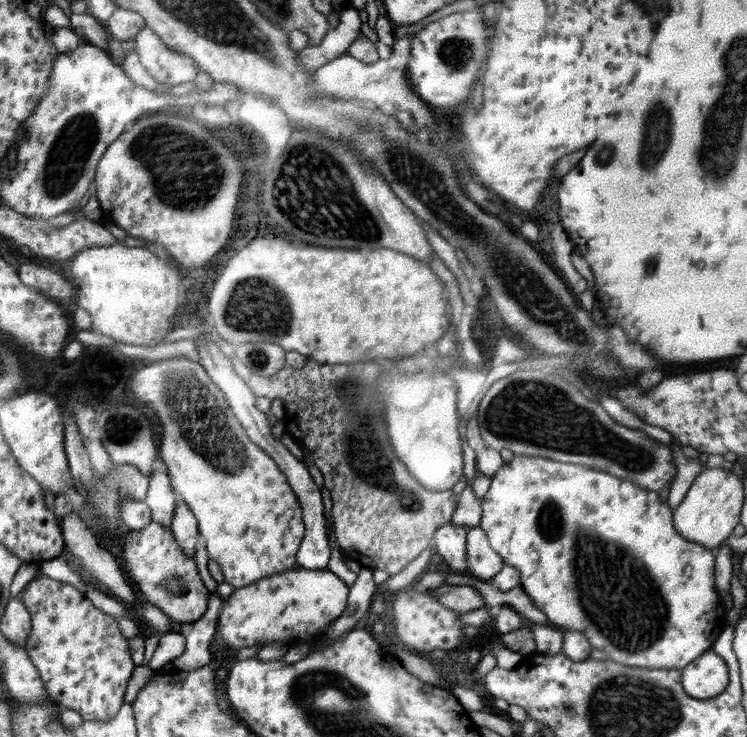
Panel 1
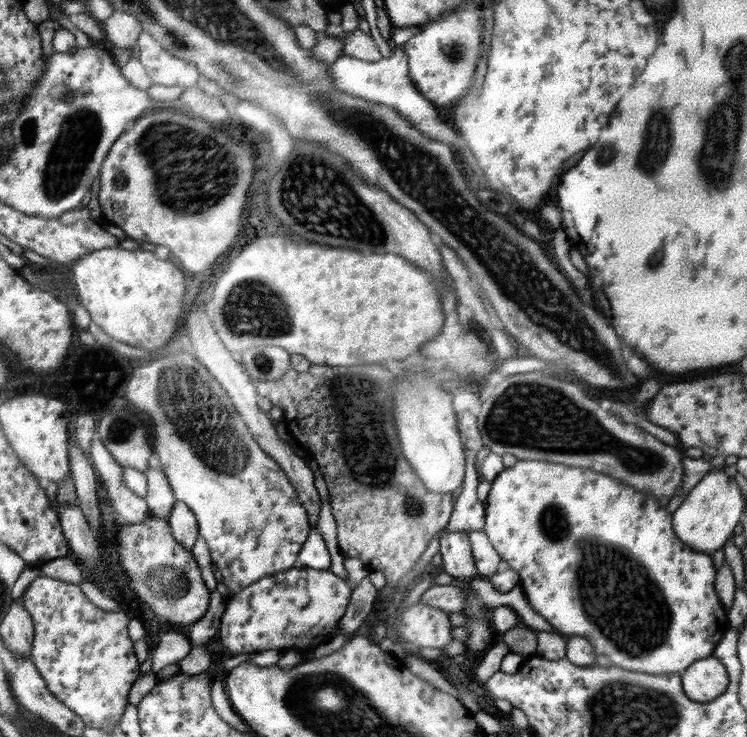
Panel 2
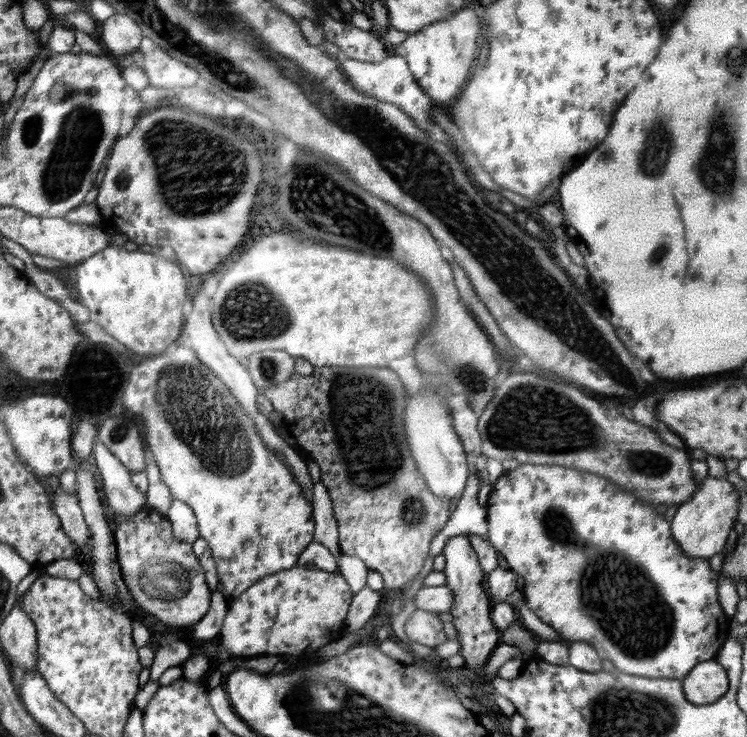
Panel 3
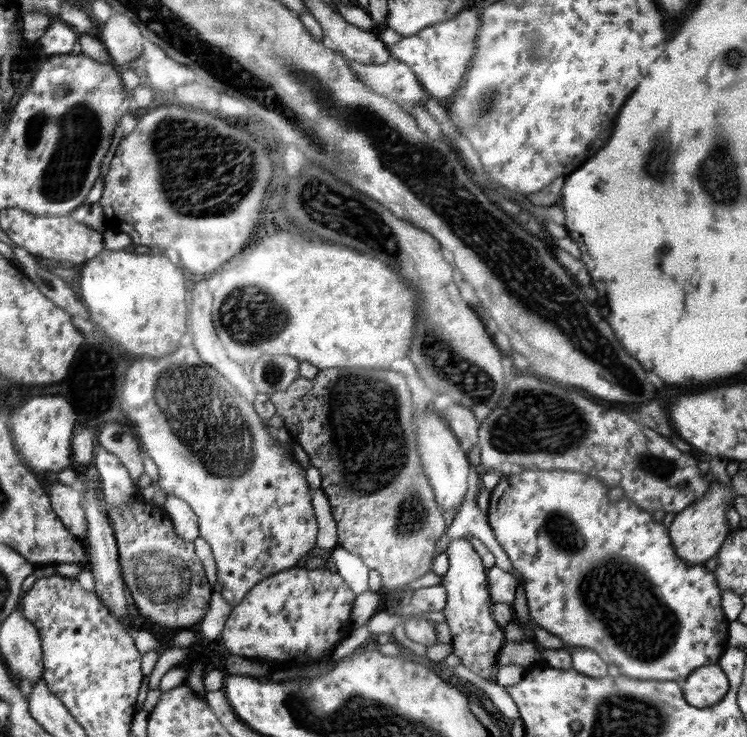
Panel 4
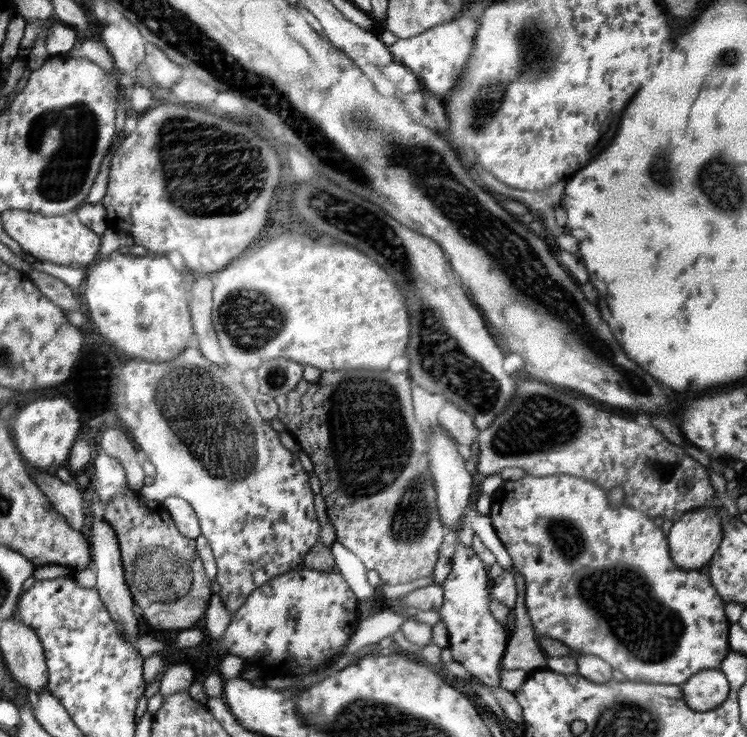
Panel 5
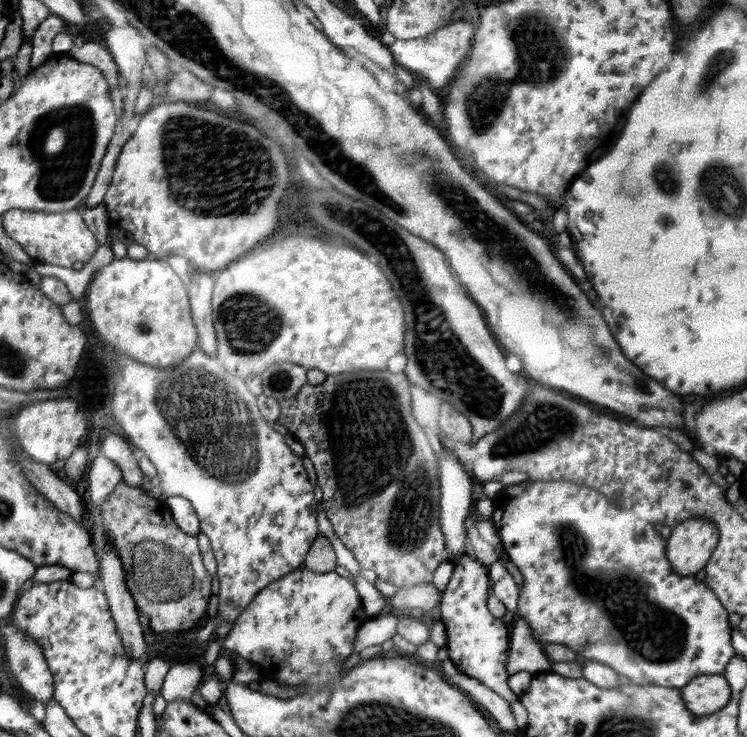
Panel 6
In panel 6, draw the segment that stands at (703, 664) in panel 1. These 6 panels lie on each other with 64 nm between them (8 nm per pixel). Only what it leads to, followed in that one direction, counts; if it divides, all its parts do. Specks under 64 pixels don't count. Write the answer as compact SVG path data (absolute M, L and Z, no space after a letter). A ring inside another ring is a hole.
M702 674L681 688L687 710L708 715L721 710L731 698L731 688L723 674Z

